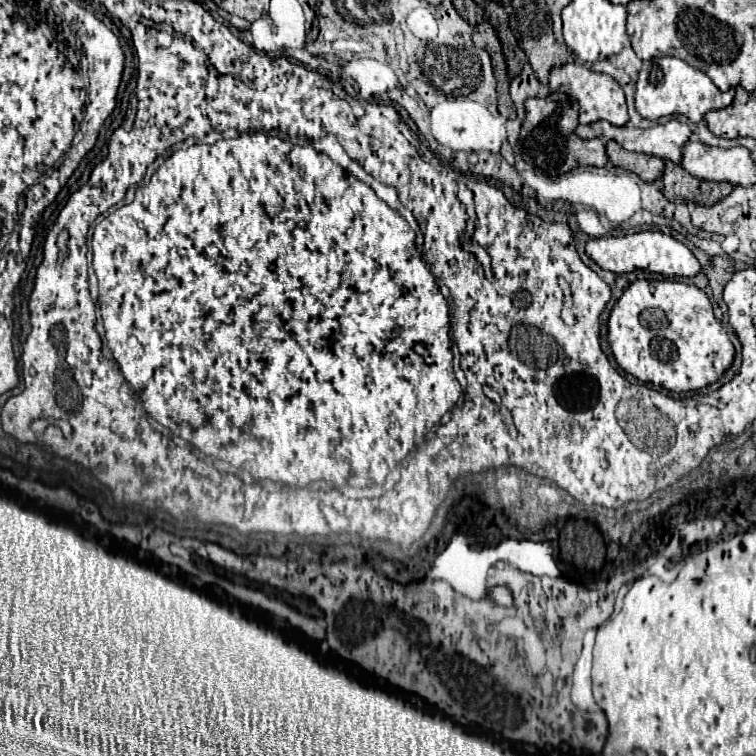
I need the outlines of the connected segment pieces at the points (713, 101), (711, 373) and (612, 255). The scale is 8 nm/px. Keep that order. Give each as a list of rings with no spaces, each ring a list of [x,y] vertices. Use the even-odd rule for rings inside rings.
[[[655,57],[649,61],[643,61],[643,67],[639,71],[637,79],[637,93],[635,93],[635,107],[637,113],[645,119],[657,121],[665,115],[685,115],[693,123],[703,121],[703,115],[713,109],[723,109],[731,105],[735,97],[735,89],[719,91],[719,87],[699,69],[691,67],[689,63],[677,59],[677,57]]]
[[[671,279],[633,281],[611,309],[607,321],[607,341],[621,369],[625,369],[629,375],[637,377],[643,383],[653,383],[675,393],[701,389],[717,381],[731,367],[735,357],[735,347],[729,341],[723,323],[715,319],[709,297],[695,285]]]
[[[641,231],[633,235],[621,235],[621,237],[599,237],[589,239],[585,245],[585,253],[603,269],[609,269],[613,273],[629,273],[635,269],[643,269],[649,273],[659,273],[665,277],[695,277],[699,273],[699,261],[695,255],[677,241],[671,235],[659,233],[659,231]]]

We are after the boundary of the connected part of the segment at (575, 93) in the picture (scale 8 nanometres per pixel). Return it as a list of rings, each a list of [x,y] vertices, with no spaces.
[[[565,63],[561,67],[555,67],[549,75],[549,87],[551,91],[563,91],[569,93],[571,97],[575,97],[579,101],[579,123],[595,123],[597,119],[601,121],[609,121],[611,125],[625,125],[629,121],[627,115],[627,103],[625,103],[625,95],[621,85],[605,73],[597,73],[587,69],[585,65],[577,65],[577,63]]]

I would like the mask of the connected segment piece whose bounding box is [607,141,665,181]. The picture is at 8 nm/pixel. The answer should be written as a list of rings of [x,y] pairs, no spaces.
[[[607,141],[607,157],[615,167],[623,167],[627,171],[633,171],[643,181],[657,181],[663,177],[663,169],[665,169],[663,159],[653,157],[653,155],[645,155],[645,153],[625,151],[615,141]]]

